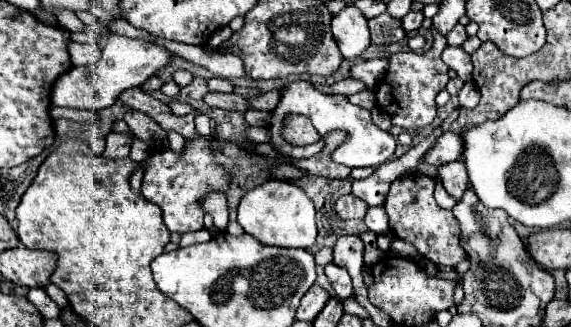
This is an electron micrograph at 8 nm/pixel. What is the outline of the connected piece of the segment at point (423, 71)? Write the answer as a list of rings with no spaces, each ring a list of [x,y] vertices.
[[[434,27],[431,30],[434,36],[434,47],[426,53],[412,53],[412,51],[394,53],[390,57],[390,67],[388,67],[384,79],[376,87],[376,97],[378,97],[380,109],[384,109],[392,117],[392,123],[402,129],[422,129],[422,127],[430,125],[436,117],[434,97],[450,81],[448,67],[440,59],[442,49],[446,47],[446,39]]]

